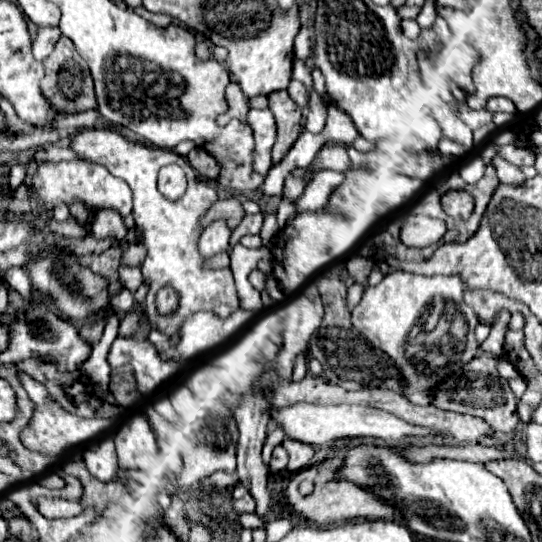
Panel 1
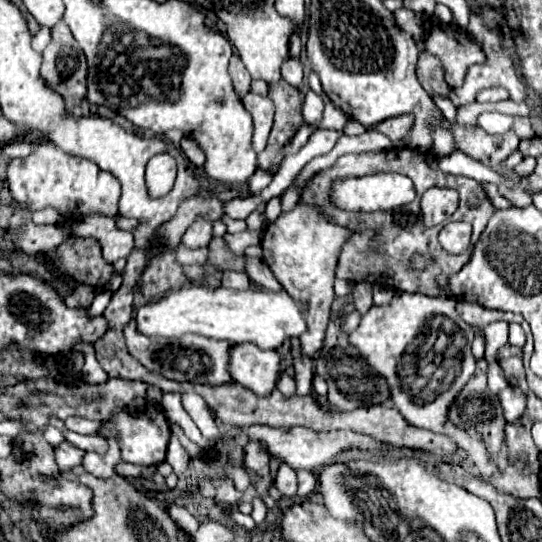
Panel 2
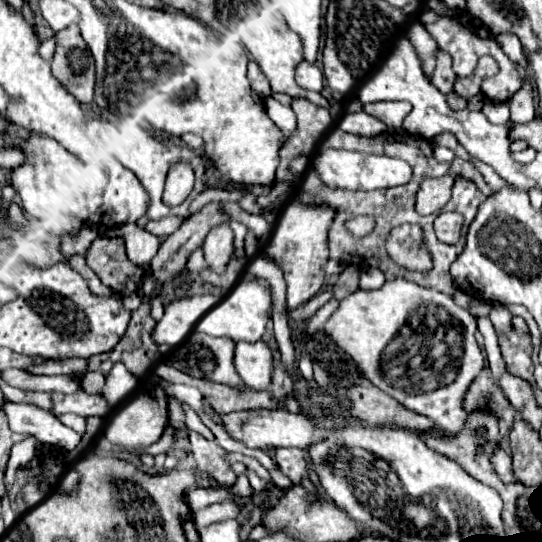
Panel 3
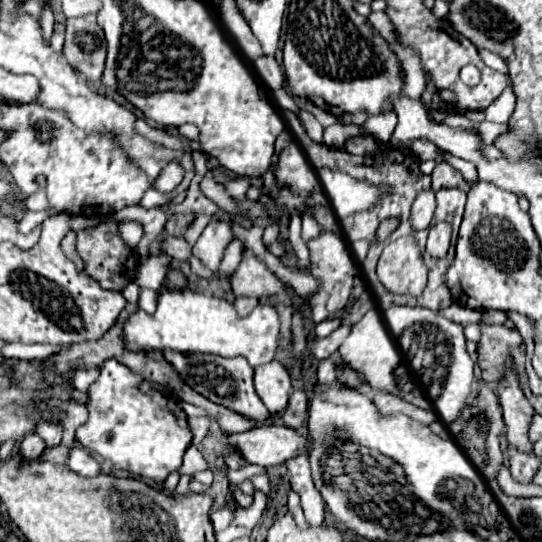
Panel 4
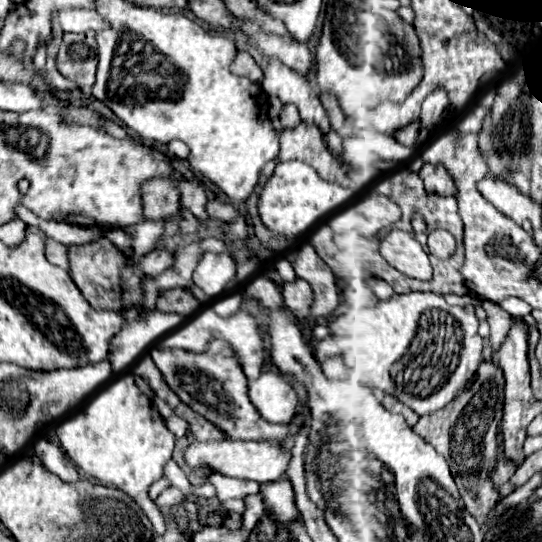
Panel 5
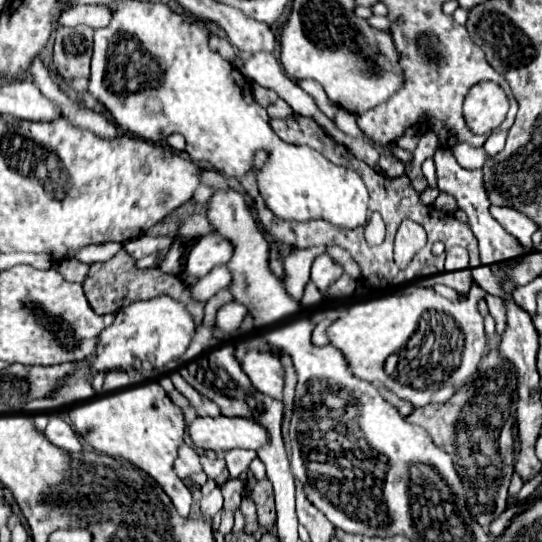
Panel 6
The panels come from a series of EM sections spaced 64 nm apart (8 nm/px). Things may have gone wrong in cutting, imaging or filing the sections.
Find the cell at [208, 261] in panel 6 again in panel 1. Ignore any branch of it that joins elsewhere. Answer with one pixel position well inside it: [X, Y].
[215, 239]

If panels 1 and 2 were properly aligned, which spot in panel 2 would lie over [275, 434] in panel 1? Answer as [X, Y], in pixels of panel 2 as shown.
[283, 458]

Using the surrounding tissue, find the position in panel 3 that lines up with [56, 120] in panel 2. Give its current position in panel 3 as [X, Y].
[68, 128]

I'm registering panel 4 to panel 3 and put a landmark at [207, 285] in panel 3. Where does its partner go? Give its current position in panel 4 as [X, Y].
[202, 283]

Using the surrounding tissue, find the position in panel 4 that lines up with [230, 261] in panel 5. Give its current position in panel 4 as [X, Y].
[229, 231]

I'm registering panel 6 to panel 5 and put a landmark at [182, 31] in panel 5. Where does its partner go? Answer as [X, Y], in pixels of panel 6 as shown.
[166, 18]

